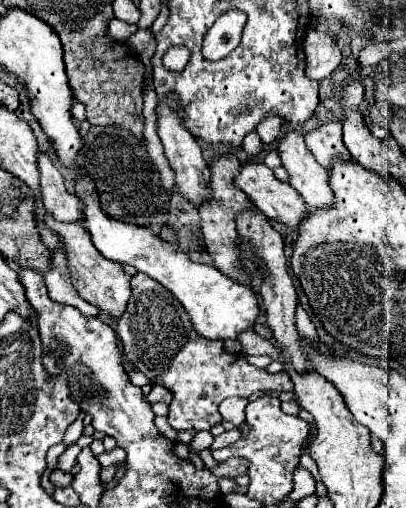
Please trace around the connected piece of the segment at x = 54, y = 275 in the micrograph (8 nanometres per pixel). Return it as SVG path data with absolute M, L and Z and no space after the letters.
M63 250L53 252L53 268L47 274L43 274L43 282L49 290L49 296L59 304L77 308L85 316L91 316L91 318L99 316L99 308L79 296L75 284L71 282L71 270L67 268L67 262L69 260Z

